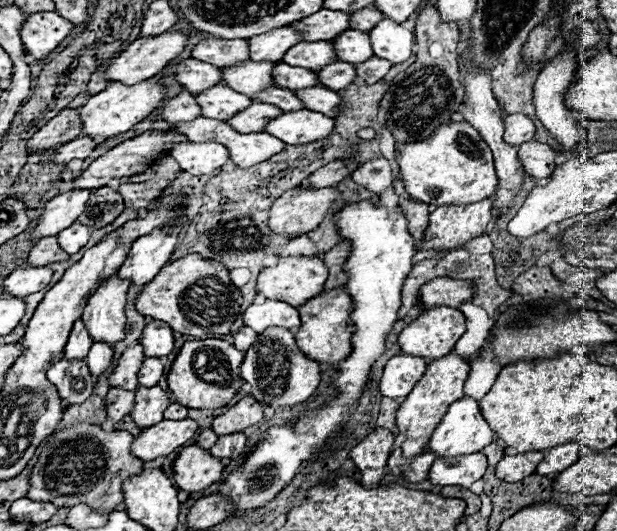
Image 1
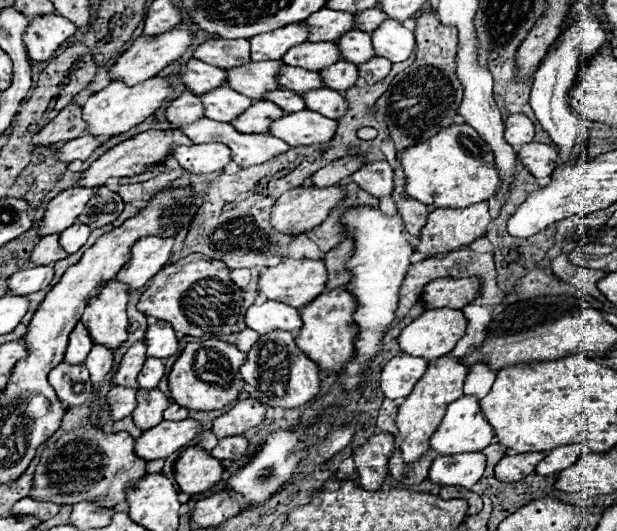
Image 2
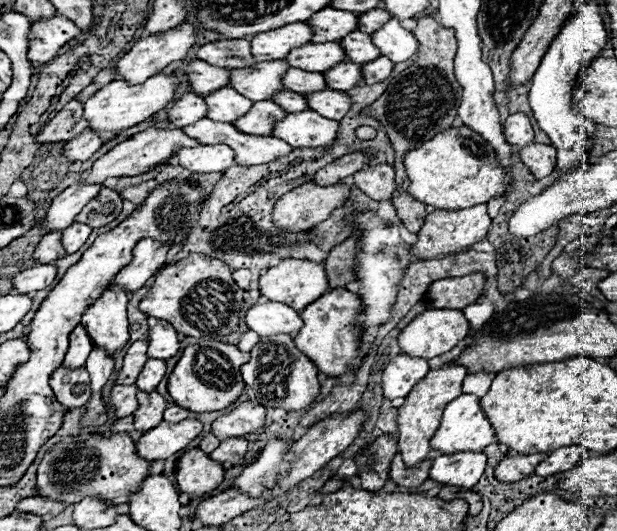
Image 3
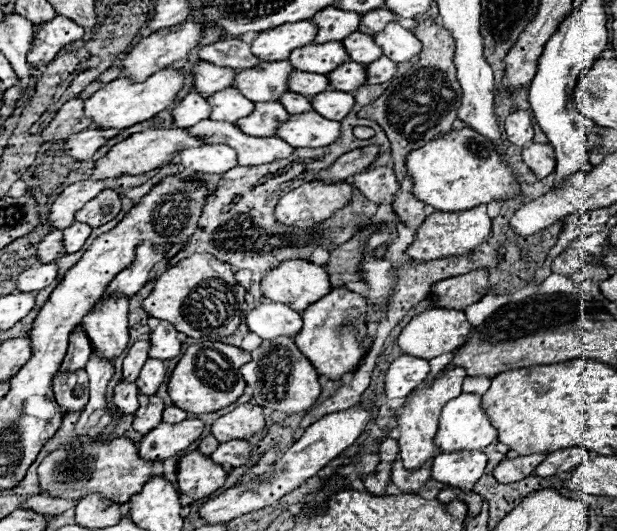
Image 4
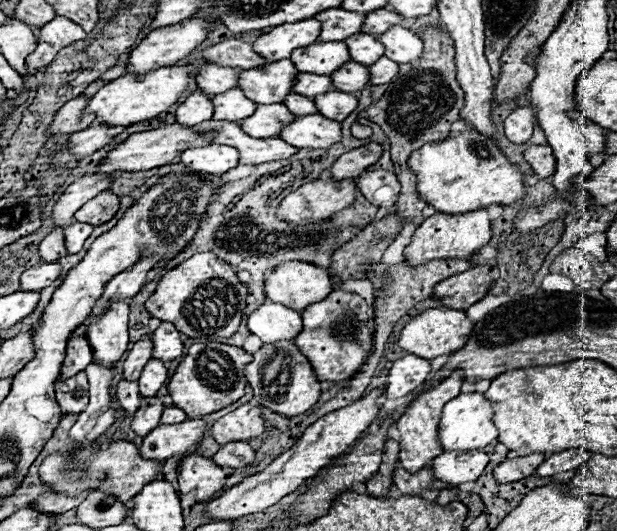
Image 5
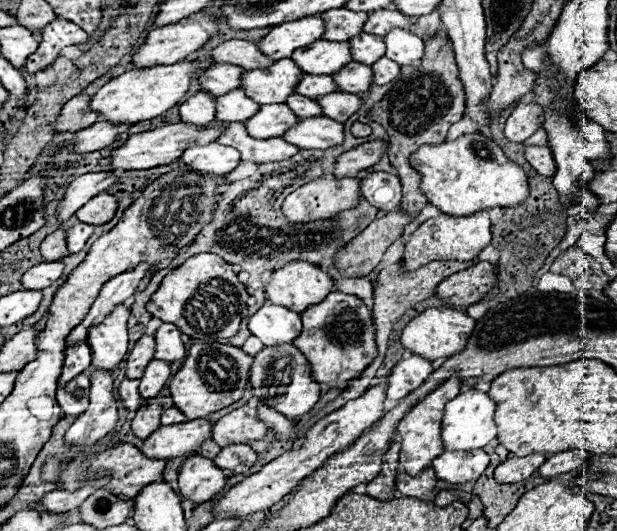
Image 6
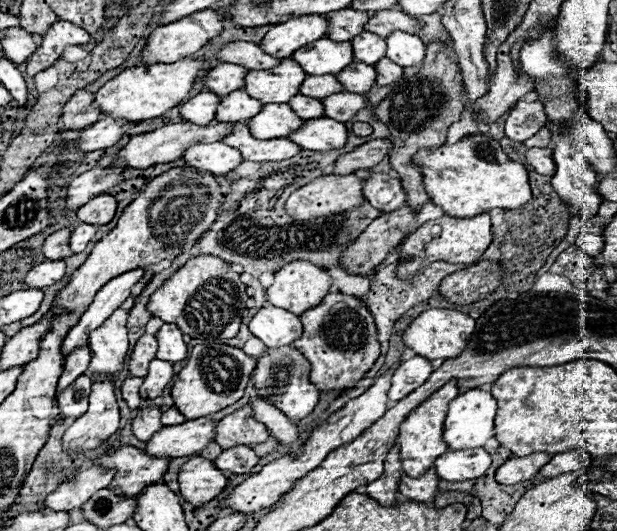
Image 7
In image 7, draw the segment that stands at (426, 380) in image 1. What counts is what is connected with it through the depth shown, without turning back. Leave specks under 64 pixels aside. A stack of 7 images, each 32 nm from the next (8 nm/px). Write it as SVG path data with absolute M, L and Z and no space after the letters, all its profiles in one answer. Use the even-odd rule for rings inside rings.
M450 380L442 388L438 388L438 392L434 392L434 396L428 396L426 402L422 402L414 412L410 412L410 416L406 416L406 420L404 420L404 424L400 424L400 460L402 460L402 468L408 476L416 478L416 476L424 474L428 468L434 466L434 460L448 450L446 442L442 440L442 424L446 418L448 402L454 400L456 396L458 396L456 380Z

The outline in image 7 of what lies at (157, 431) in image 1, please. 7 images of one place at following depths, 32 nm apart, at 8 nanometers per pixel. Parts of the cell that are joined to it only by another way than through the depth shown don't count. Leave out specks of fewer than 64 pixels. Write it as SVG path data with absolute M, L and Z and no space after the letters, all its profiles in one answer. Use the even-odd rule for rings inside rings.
M196 418L184 424L164 426L146 442L144 452L148 456L162 456L162 458L196 456L208 442L214 440L214 436L216 436L216 422L208 418Z

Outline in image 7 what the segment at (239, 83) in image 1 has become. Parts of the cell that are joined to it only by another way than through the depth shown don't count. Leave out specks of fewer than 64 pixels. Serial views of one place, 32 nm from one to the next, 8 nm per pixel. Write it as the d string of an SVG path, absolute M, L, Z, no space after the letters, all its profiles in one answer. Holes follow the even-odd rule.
M288 58L270 68L270 72L248 72L244 90L262 104L284 104L298 94L304 78L306 72L302 72L302 68Z

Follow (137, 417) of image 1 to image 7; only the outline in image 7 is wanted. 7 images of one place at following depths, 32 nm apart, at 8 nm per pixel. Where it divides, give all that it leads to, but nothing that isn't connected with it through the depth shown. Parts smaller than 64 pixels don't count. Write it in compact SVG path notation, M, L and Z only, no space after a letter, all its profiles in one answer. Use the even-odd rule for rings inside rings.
M150 404L148 408L140 408L138 416L132 420L132 432L138 440L146 442L152 434L156 434L162 428L160 422L160 408L156 404Z

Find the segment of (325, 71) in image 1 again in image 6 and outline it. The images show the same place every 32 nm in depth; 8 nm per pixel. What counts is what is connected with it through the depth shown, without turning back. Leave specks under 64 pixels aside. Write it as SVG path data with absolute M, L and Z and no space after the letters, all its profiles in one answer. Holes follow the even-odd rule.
M346 64L346 68L342 68L342 72L336 72L334 76L336 86L342 92L366 92L372 86L372 70L366 68L366 64Z

